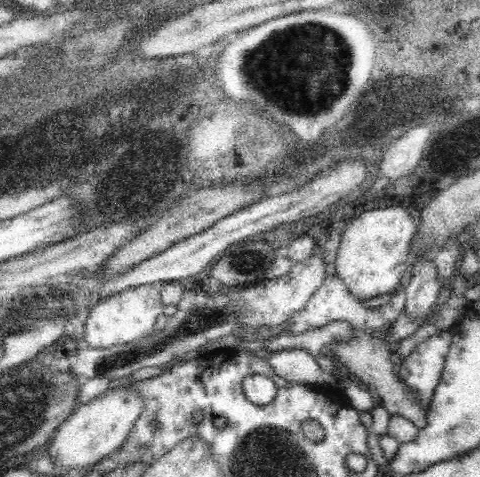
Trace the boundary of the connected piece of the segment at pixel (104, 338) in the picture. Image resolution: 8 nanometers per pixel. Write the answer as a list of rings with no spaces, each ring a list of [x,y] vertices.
[[[151,284],[126,288],[100,299],[90,308],[80,346],[111,348],[147,337],[154,330],[158,316],[164,314],[164,308],[160,301],[160,292]]]

